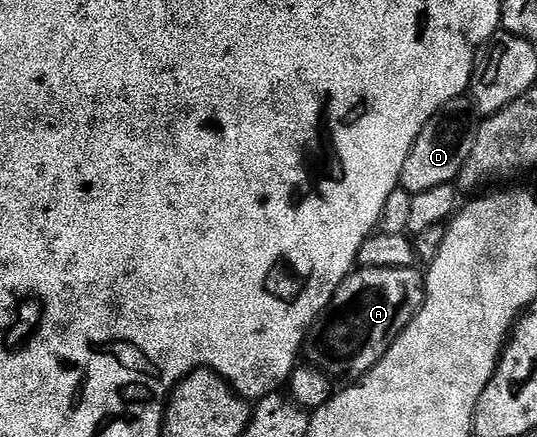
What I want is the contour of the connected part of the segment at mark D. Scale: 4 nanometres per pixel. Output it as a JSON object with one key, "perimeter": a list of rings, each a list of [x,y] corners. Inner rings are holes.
{"perimeter":[[[470,98],[450,99],[435,116],[421,129],[417,141],[411,150],[411,156],[405,161],[405,169],[399,178],[400,184],[409,194],[425,193],[425,189],[434,189],[436,185],[455,183],[461,169],[473,153],[473,141],[477,130],[477,112]]]}

